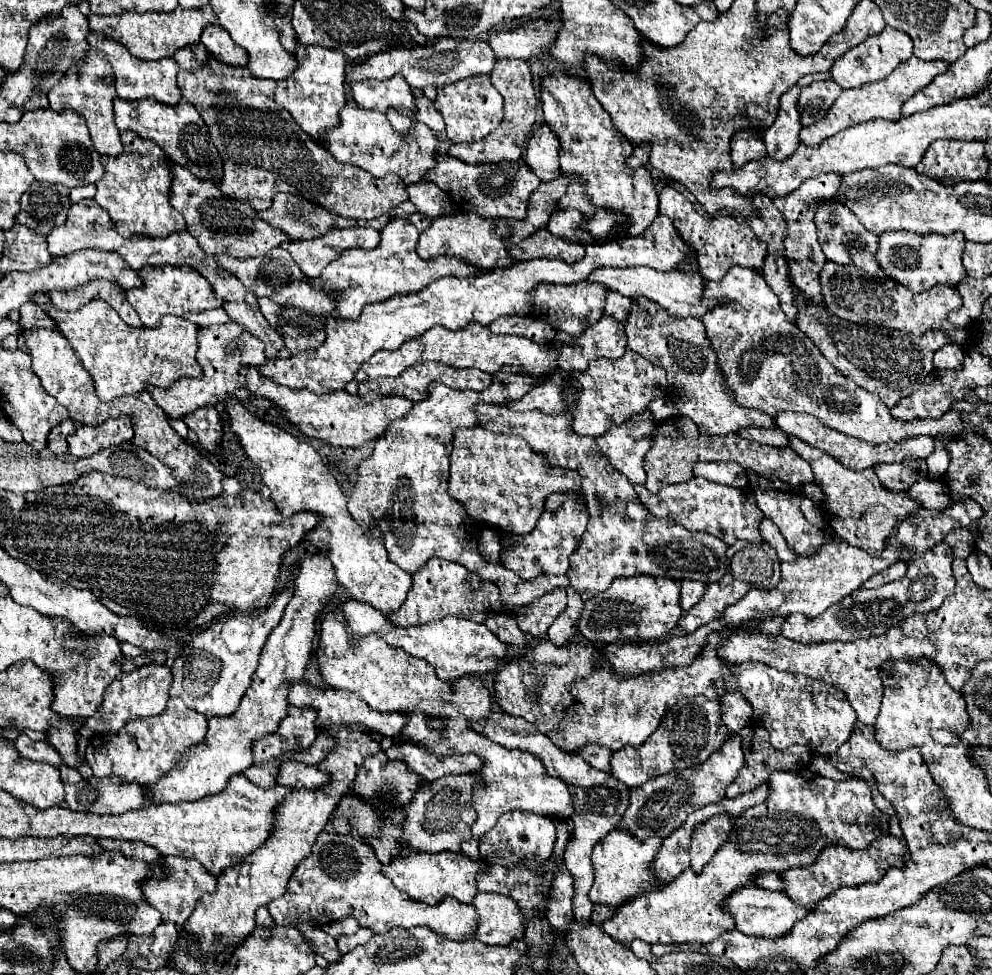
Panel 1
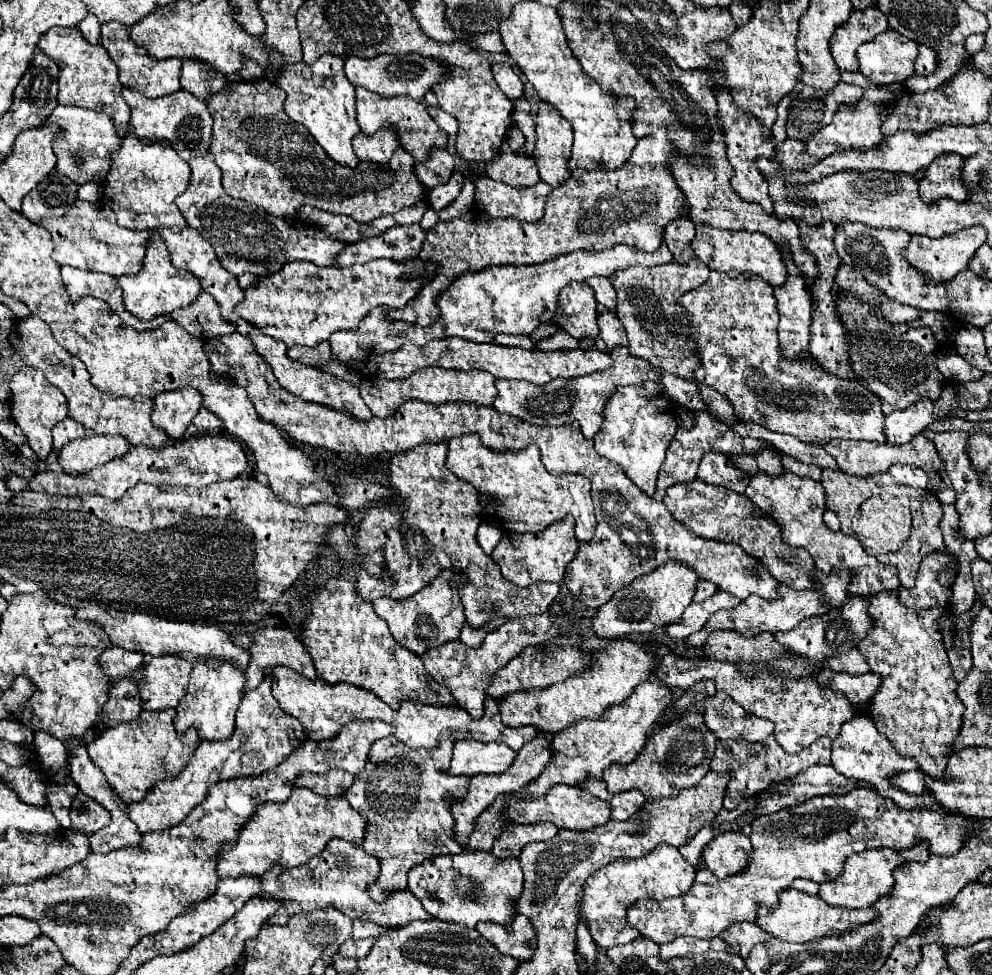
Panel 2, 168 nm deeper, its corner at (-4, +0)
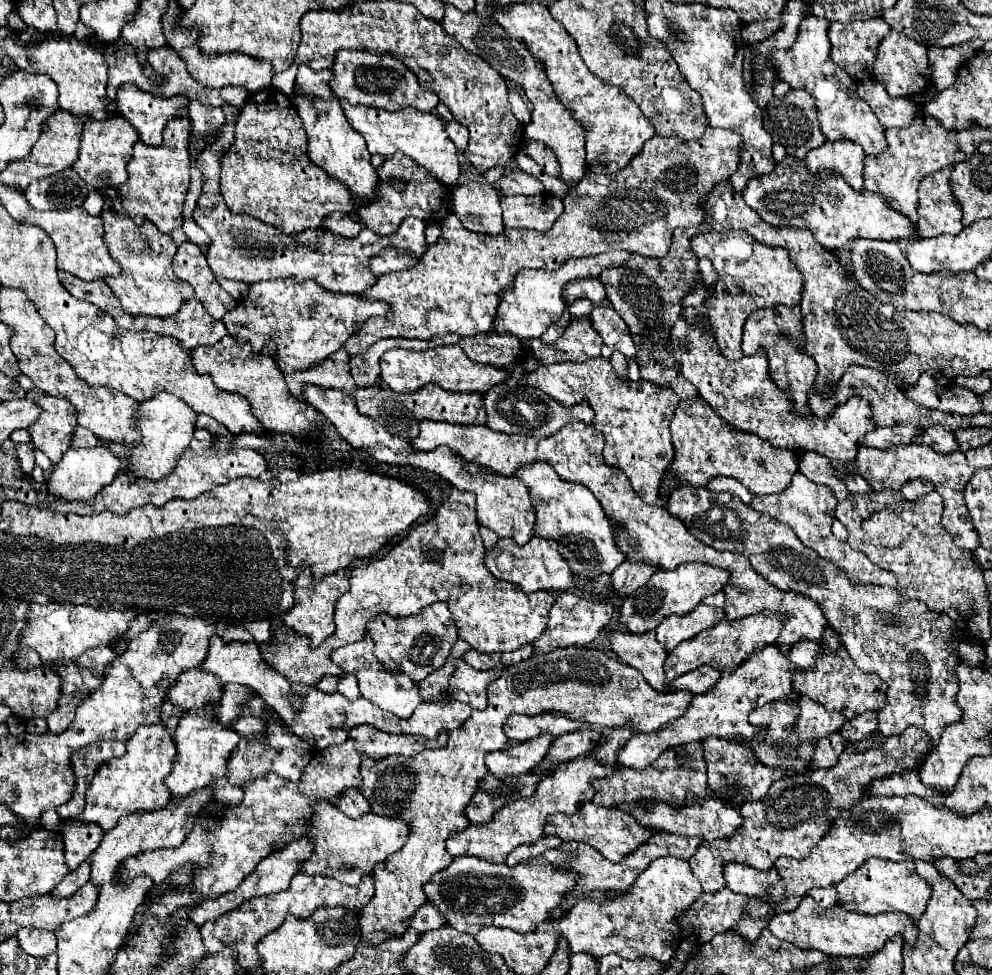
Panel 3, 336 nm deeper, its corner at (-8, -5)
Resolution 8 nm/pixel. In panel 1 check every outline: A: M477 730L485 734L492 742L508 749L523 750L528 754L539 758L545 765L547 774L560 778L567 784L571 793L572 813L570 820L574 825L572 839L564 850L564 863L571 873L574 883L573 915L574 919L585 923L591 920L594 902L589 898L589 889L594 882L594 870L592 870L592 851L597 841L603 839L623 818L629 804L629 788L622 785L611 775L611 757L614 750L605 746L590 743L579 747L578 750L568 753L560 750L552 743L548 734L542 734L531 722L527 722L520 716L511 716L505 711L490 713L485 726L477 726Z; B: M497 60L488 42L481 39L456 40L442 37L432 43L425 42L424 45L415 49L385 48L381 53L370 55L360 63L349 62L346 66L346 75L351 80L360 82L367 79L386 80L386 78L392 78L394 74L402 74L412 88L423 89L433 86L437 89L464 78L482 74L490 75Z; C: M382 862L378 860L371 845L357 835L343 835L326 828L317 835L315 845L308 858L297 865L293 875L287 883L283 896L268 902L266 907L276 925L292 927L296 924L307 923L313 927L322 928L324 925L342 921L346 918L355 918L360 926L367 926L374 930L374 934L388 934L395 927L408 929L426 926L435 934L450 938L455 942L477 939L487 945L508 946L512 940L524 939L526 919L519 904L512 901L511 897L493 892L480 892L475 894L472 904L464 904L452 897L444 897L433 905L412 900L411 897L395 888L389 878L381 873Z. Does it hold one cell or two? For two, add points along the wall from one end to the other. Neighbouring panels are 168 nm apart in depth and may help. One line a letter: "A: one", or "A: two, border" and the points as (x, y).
A: two, border (571, 754), (578, 755), (592, 767), (610, 775)
B: one
C: two, border (472, 902), (478, 916), (476, 938)

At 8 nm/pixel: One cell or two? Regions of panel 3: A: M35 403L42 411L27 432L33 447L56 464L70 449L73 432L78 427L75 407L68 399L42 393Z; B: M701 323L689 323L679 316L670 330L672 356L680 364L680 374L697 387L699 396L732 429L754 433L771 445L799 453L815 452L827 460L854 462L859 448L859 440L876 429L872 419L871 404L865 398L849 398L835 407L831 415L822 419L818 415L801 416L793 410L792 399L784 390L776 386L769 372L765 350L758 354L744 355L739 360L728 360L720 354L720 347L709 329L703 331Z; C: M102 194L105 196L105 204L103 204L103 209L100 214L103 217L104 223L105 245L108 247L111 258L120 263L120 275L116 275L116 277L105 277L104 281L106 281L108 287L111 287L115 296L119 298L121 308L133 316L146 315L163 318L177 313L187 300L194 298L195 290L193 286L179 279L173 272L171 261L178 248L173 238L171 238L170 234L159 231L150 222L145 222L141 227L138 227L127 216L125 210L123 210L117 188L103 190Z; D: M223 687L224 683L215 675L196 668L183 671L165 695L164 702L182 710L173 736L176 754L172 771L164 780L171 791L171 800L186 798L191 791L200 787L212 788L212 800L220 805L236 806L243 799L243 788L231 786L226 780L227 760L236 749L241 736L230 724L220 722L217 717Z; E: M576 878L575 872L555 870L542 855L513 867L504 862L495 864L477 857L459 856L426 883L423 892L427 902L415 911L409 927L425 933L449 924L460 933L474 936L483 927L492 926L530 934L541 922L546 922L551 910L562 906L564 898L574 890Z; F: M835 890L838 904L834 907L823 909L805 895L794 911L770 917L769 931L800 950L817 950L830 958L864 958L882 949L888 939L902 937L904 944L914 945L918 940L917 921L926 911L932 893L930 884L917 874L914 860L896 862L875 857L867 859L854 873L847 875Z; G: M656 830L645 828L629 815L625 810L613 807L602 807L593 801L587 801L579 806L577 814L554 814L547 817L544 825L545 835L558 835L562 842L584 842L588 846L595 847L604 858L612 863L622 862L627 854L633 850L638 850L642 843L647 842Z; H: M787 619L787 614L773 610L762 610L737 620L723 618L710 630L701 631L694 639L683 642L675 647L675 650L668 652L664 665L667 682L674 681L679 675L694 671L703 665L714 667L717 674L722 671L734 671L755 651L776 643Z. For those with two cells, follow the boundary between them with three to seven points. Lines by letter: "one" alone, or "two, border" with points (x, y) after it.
A: one
B: one
C: one
D: two, border (219, 702), (207, 702), (202, 706), (182, 712)
E: two, border (427, 902), (438, 911), (446, 923)
F: two, border (838, 903), (846, 910), (863, 914), (902, 912), (908, 914), (916, 921)
G: one
H: one

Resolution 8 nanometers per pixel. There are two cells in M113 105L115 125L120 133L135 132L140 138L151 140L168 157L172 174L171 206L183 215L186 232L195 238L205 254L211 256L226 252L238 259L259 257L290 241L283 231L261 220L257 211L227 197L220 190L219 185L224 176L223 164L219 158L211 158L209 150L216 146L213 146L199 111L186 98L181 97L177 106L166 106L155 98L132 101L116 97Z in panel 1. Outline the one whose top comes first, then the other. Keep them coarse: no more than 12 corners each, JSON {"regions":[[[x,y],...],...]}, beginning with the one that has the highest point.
{"regions":[[[116,97],[115,125],[220,185],[205,121],[186,98]],[[172,161],[171,206],[208,256],[290,241],[250,206]]]}

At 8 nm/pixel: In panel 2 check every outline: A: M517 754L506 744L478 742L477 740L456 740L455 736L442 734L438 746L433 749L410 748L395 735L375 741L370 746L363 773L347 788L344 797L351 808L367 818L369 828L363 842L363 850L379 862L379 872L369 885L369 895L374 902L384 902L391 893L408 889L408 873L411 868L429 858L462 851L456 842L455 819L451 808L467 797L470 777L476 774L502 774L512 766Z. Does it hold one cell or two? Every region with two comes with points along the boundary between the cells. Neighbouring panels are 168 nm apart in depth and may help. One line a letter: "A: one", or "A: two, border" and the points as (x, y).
A: two, border (457, 740), (451, 751), (447, 772), (449, 774), (467, 775), (469, 777)

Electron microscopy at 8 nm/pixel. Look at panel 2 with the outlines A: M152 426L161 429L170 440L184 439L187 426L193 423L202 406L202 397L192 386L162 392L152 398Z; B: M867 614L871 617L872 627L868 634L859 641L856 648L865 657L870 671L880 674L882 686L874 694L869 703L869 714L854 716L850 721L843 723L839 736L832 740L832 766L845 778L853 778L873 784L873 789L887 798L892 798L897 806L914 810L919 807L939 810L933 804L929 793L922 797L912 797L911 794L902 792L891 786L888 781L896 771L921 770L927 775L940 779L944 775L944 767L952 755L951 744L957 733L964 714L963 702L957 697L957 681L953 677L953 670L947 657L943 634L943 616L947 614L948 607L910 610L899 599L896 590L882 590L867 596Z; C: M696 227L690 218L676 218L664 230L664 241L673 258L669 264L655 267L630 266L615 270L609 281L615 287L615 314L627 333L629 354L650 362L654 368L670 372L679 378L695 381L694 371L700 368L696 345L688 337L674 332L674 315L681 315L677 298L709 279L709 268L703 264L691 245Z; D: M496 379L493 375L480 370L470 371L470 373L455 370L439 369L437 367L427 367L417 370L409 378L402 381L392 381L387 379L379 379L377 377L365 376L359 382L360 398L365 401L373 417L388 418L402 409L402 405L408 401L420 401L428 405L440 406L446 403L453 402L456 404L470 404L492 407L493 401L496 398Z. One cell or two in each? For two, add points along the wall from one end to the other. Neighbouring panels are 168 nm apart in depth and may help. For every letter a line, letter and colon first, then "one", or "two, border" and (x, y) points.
A: one
B: two, border (869, 713), (874, 725), (886, 736), (890, 743), (902, 755), (913, 758), (919, 768)
C: one
D: one

